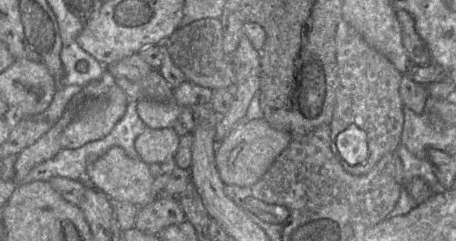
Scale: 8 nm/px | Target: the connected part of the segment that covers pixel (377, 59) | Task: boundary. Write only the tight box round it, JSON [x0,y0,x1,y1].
[329,20,404,176]

